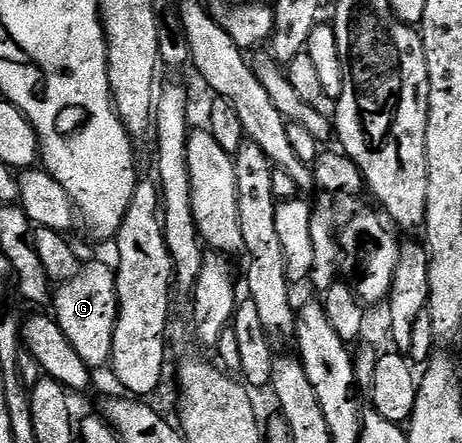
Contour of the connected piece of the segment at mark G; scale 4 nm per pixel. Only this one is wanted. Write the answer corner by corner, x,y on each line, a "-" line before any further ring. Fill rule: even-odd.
90,262
79,265
72,280
61,283
53,291
53,301
58,302
58,311
52,317
57,322
60,332
68,336
68,344
80,352
80,360
90,367
91,371
107,369
112,356
112,336
116,332
118,319
118,289
116,274
106,262

